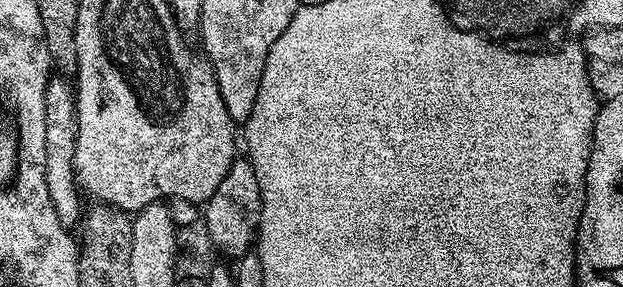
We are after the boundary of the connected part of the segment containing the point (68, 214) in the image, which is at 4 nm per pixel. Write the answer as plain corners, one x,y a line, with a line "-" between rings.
64,76
49,77
46,84
46,188
50,191
50,200
58,220
69,228
81,221
81,191
76,184
74,168
74,148
78,140
78,120
76,119
76,91
73,83

